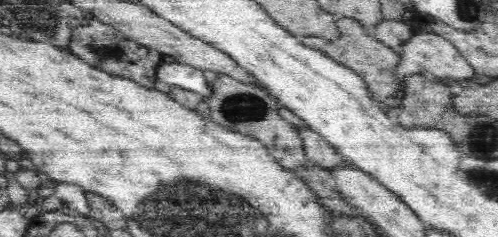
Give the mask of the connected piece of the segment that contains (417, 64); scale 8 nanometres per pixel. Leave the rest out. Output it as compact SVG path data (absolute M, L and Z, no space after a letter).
M417 32L408 42L402 45L403 53L399 55L399 62L395 65L395 75L398 76L399 86L392 92L392 102L388 108L383 108L384 113L394 110L402 96L405 93L405 78L410 75L424 74L424 71L434 74L436 78L452 78L454 81L462 80L462 78L472 78L474 76L474 70L472 66L468 64L468 60L460 54L460 50L455 44L452 44L450 40L440 36L436 33L420 33Z

